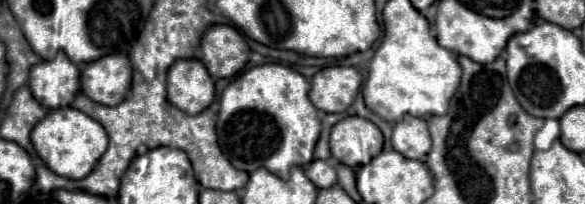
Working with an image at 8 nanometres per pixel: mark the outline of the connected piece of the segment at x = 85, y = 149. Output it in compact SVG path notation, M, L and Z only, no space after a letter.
M62 107L46 115L34 129L32 129L32 145L36 153L42 157L42 161L56 173L68 179L84 179L98 159L106 153L108 147L108 135L104 127L88 117L86 113L80 113L72 107Z

